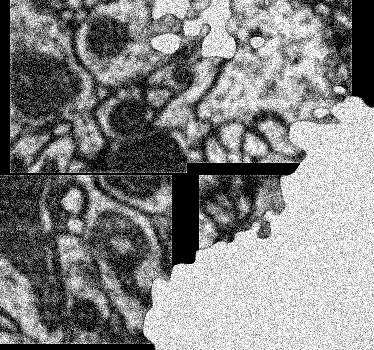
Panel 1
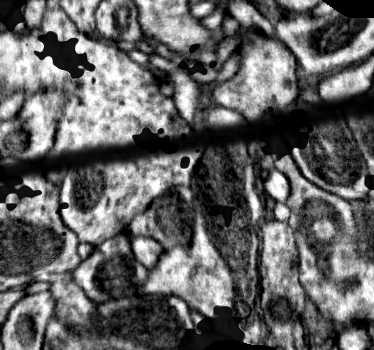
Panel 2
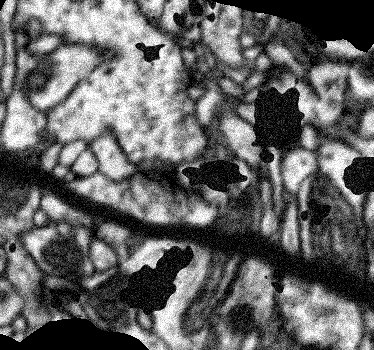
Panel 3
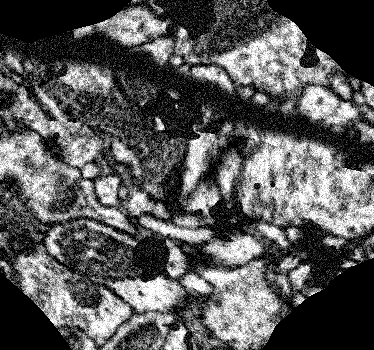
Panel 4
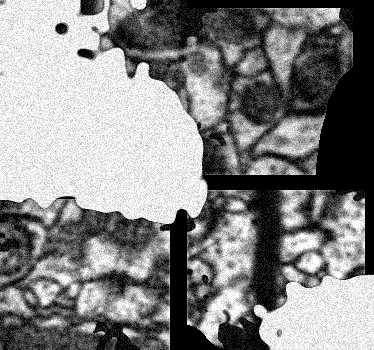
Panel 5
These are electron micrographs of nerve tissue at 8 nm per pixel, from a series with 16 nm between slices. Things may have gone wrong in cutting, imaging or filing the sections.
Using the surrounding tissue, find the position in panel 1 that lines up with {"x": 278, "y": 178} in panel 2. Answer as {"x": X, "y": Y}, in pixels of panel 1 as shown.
{"x": 73, "y": 192}

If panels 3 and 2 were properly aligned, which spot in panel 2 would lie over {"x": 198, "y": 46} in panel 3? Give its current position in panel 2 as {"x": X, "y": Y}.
{"x": 143, "y": 44}

